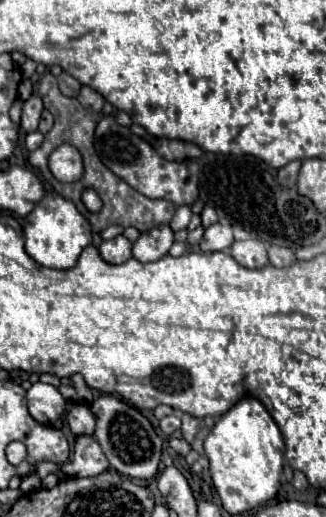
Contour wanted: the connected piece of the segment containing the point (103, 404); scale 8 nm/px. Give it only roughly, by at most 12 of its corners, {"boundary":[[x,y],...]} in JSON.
{"boundary":[[100,395],[90,409],[110,467],[158,473],[162,439],[134,405]]}

